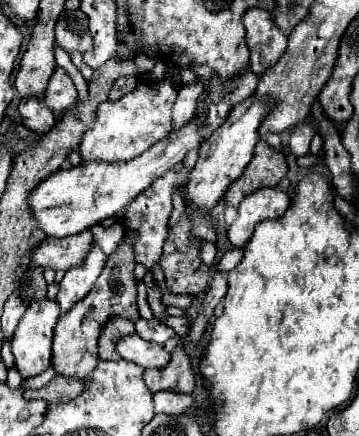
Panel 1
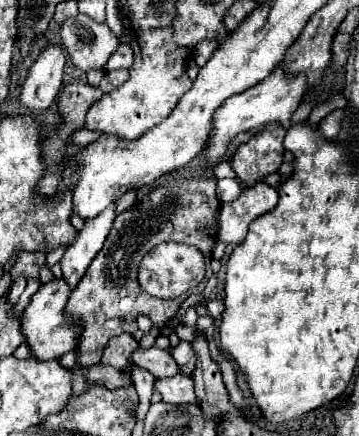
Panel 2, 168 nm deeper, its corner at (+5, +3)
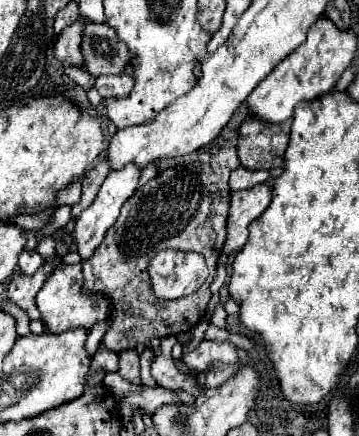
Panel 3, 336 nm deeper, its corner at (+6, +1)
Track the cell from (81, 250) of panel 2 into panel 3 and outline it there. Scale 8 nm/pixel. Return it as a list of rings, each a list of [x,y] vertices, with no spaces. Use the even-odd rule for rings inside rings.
[[[133,165],[123,167],[121,171],[111,171],[111,173],[107,175],[107,179],[103,181],[103,185],[101,185],[101,189],[99,189],[95,201],[91,203],[91,207],[87,207],[87,209],[77,217],[75,229],[73,229],[73,241],[75,241],[75,245],[77,245],[77,253],[81,255],[83,261],[87,261],[87,259],[93,255],[93,251],[101,245],[101,241],[103,241],[107,229],[117,221],[121,205],[135,193],[137,181],[139,181],[139,171],[137,171],[137,167],[133,167]]]

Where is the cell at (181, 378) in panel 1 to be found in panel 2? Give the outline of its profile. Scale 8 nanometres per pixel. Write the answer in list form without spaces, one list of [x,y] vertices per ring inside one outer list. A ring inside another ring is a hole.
[[[180,341],[180,345],[172,351],[172,357],[174,357],[174,361],[178,361],[180,371],[184,375],[192,375],[194,365],[196,365],[196,353],[188,341]]]

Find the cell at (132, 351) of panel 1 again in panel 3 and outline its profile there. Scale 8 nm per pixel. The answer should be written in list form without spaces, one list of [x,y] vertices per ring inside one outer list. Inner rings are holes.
[[[163,353],[163,355],[159,355],[159,357],[153,359],[153,363],[151,363],[151,375],[157,381],[157,385],[161,385],[165,389],[171,389],[171,391],[173,389],[181,389],[181,391],[187,391],[189,395],[195,395],[195,397],[199,397],[203,393],[197,387],[193,375],[179,373],[179,369],[173,365],[169,353]]]

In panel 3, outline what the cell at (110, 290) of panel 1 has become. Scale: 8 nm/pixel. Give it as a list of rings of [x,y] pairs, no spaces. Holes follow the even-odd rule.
[[[235,147],[219,149],[211,157],[209,163],[201,163],[197,155],[187,155],[181,159],[169,159],[161,163],[159,175],[155,175],[147,185],[143,185],[127,203],[121,207],[121,215],[117,223],[107,231],[103,243],[97,247],[97,251],[83,263],[83,289],[87,293],[101,293],[109,299],[111,303],[111,313],[109,313],[109,329],[103,335],[103,345],[109,351],[123,351],[129,347],[135,347],[137,343],[147,343],[155,337],[163,339],[169,335],[179,335],[183,331],[189,331],[199,319],[205,315],[205,307],[211,299],[209,285],[215,277],[217,269],[217,259],[221,255],[221,247],[225,243],[225,225],[227,225],[227,213],[229,213],[229,173],[239,167],[239,157]],[[189,165],[195,165],[195,171],[189,171]],[[161,249],[181,249],[181,251],[197,251],[205,257],[207,267],[209,267],[209,279],[203,283],[201,291],[181,297],[177,301],[161,301],[153,295],[149,287],[149,277],[147,277],[147,263],[151,257],[161,251]],[[147,289],[147,291],[145,291]]]

